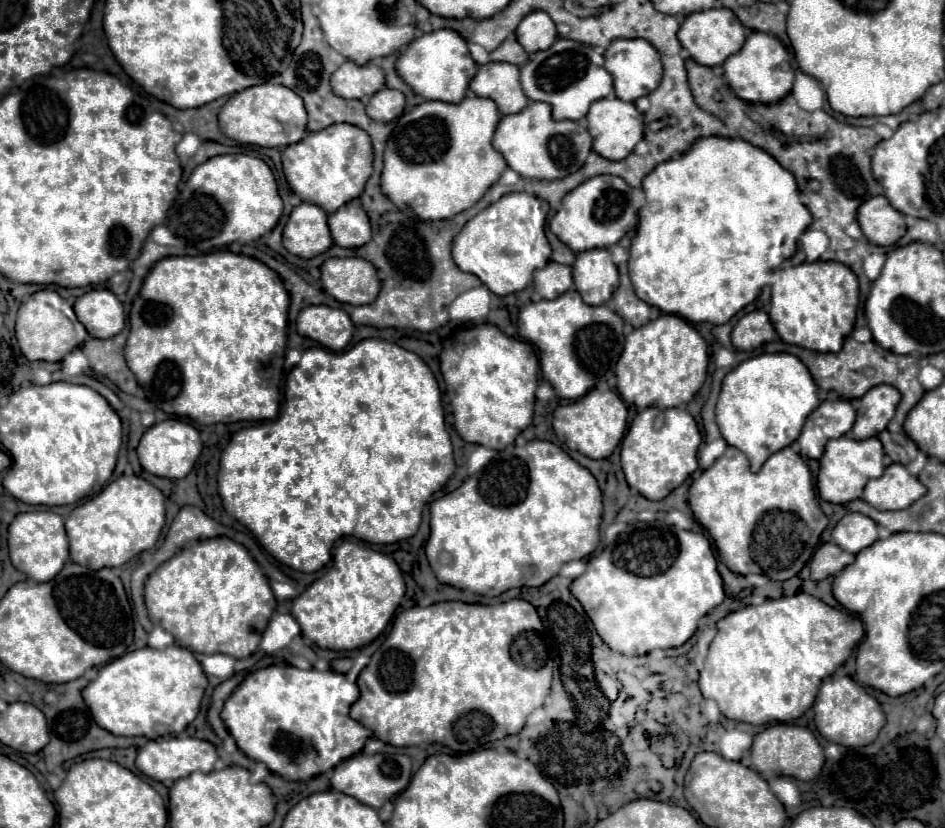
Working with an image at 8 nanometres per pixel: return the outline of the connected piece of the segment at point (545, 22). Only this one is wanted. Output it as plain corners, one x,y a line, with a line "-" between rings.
535,10
519,22
515,36
517,36
519,44
521,44
521,36
523,36
525,52
533,54
543,48
549,48
557,40
557,30
555,30
555,24
547,12

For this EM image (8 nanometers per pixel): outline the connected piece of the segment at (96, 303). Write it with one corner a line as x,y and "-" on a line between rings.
95,288
79,296
75,302
79,322
91,332
93,338
111,338
125,326
123,304
107,288

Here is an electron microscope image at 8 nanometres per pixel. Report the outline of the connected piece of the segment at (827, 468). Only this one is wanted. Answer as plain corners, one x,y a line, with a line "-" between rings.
847,436
835,438
827,442
825,454
819,460
819,476
817,476
817,490
821,500
831,504
847,504
851,500
861,498
867,480
879,478
885,470
883,466
883,446
877,438
871,440
851,440

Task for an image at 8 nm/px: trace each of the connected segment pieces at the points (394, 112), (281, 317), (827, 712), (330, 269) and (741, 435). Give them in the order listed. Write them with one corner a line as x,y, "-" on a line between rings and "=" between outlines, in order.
383,88
371,96
371,102
367,100
367,116
371,116
377,122
391,122
403,114
405,108
405,96
399,90
=
217,250
211,254
201,254
201,256
171,256
159,260
149,276
143,282
141,292
133,300
133,308
129,314
131,322
131,332
125,344
125,360
127,366
133,370
139,386
145,390
147,400
151,400
159,410
175,416
187,416
197,424
231,424
239,420
273,420
279,412
279,382
283,376
283,358
287,347
287,310
289,310
289,294
271,268
267,268
263,262
243,256
243,254
233,254
229,250
=
827,676
823,680
819,694
813,704
815,712
815,726
817,732
827,738
829,742
847,746
847,748
861,748
871,744
879,730
885,726
885,714
879,708
879,702
865,692
863,686
859,686
853,678
849,676
=
329,258
321,266
323,290
339,302
371,304
379,294
377,270
363,258
=
759,354
755,358
749,358
745,362
741,362
737,368
733,368
725,378
723,378
723,386
721,386
721,394
715,406
715,414
717,414
717,424
719,430
723,434
723,438
727,440
729,446
739,448
751,462
751,470
759,472
759,468
763,466
763,462
787,448
791,442
797,440
805,418
821,404
821,400
817,398
817,386
809,374
809,370
805,368
805,364
791,354

